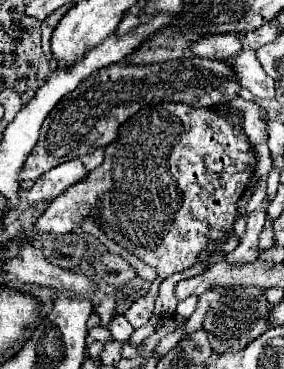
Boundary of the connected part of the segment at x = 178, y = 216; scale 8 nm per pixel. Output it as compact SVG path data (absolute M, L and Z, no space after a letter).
M157 104L157 106L147 106L141 112L137 112L135 116L131 116L121 128L117 138L105 148L105 160L99 168L95 168L83 182L67 188L63 194L59 194L49 206L47 210L37 218L37 222L33 224L35 232L51 232L51 234L67 234L71 232L75 226L81 224L83 218L93 218L95 214L99 216L101 224L103 224L103 232L107 234L107 238L111 238L113 242L117 242L119 246L123 246L127 252L131 252L133 256L137 256L139 260L143 260L145 264L149 264L151 268L157 270L159 278L157 282L163 282L167 276L175 274L175 272L183 272L191 266L197 264L197 256L201 254L201 250L207 248L209 240L223 240L227 236L227 230L233 226L235 218L237 218L237 202L243 196L253 172L255 172L255 152L253 146L249 144L249 138L241 132L241 128L237 126L239 120L235 120L235 116L239 116L237 112L233 114L233 118L223 118L219 112L215 112L213 108L189 108L185 104Z

